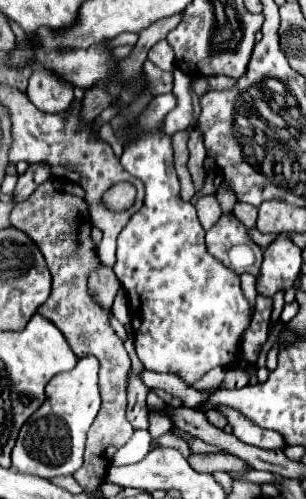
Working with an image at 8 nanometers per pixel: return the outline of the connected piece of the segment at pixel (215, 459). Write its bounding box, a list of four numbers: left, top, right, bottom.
[189,454,247,472]

